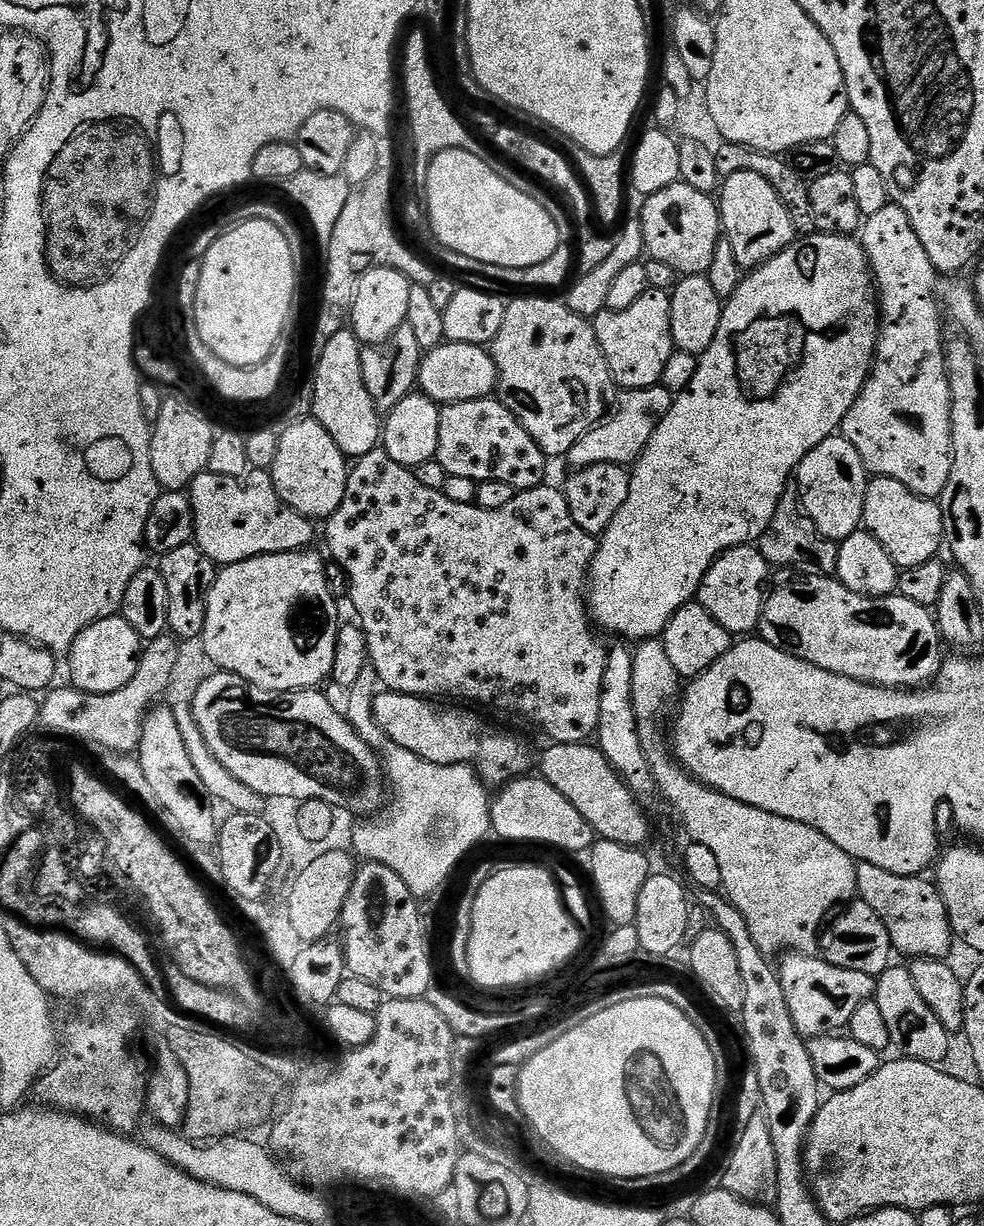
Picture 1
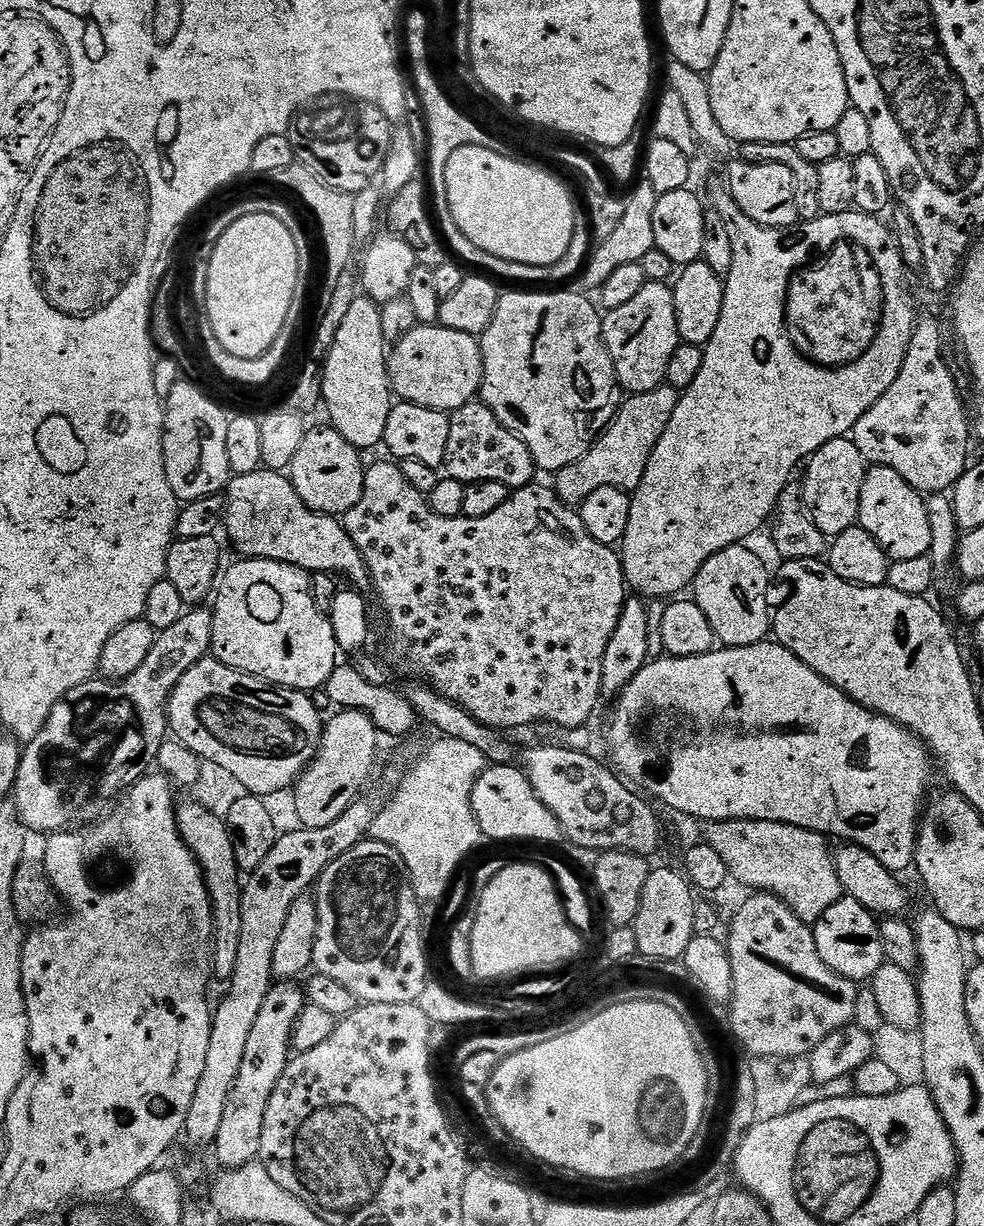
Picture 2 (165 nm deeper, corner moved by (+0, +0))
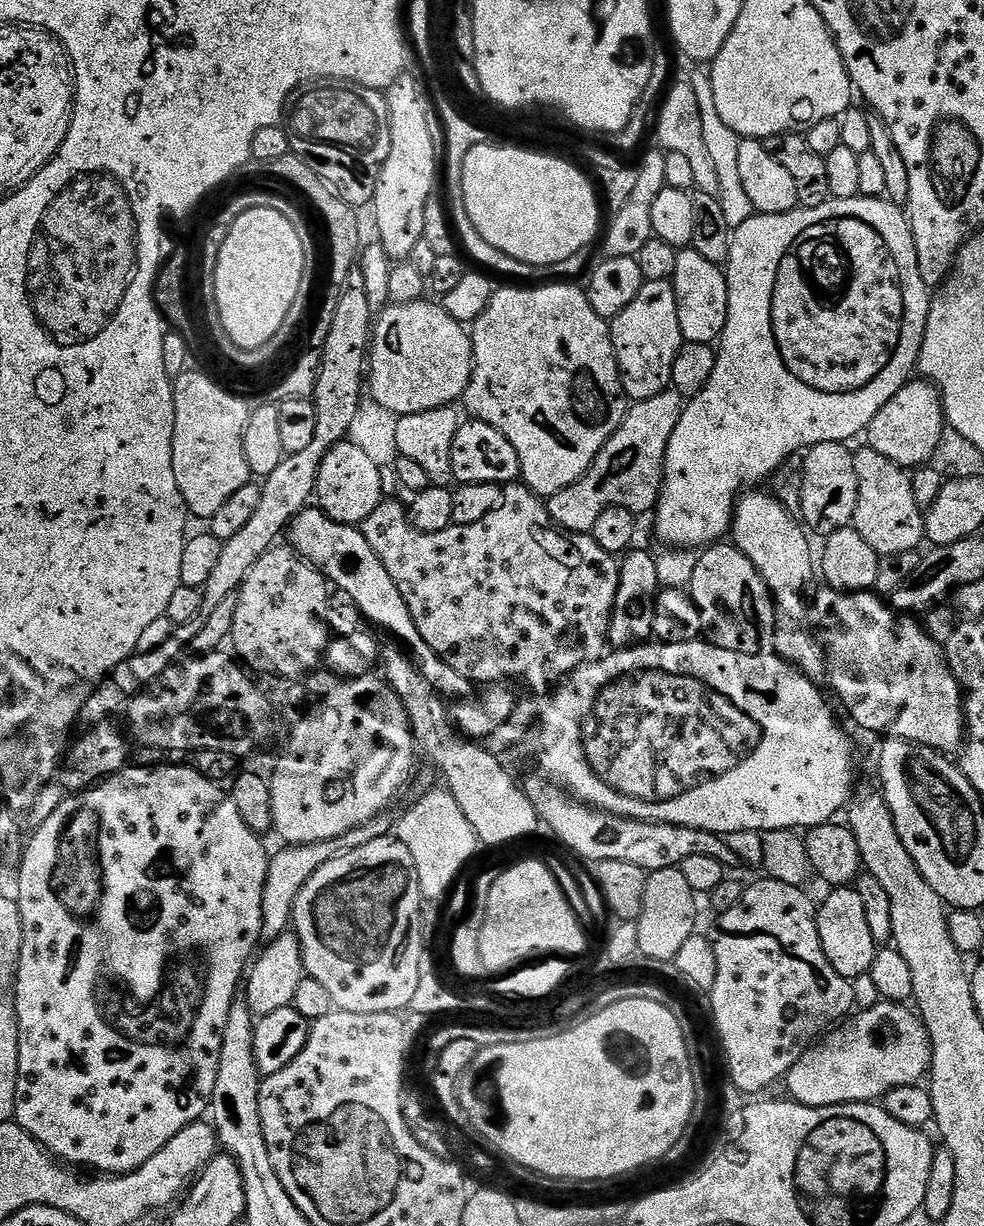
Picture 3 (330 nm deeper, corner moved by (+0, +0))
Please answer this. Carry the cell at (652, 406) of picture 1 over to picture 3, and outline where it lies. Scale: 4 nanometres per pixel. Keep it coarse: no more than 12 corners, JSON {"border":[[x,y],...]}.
{"border":[[685,397],[635,401],[586,474],[547,497],[588,534],[602,510],[651,513]]}

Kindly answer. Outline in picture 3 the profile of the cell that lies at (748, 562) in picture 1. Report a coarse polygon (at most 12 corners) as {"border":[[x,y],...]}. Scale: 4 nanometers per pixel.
{"border":[[731,542],[696,557],[690,591],[708,643],[772,648],[776,607]]}

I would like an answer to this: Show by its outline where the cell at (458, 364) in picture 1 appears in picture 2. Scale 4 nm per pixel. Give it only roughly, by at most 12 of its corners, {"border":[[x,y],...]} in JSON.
{"border":[[439,323],[391,345],[403,403],[457,412],[484,377],[480,341]]}

